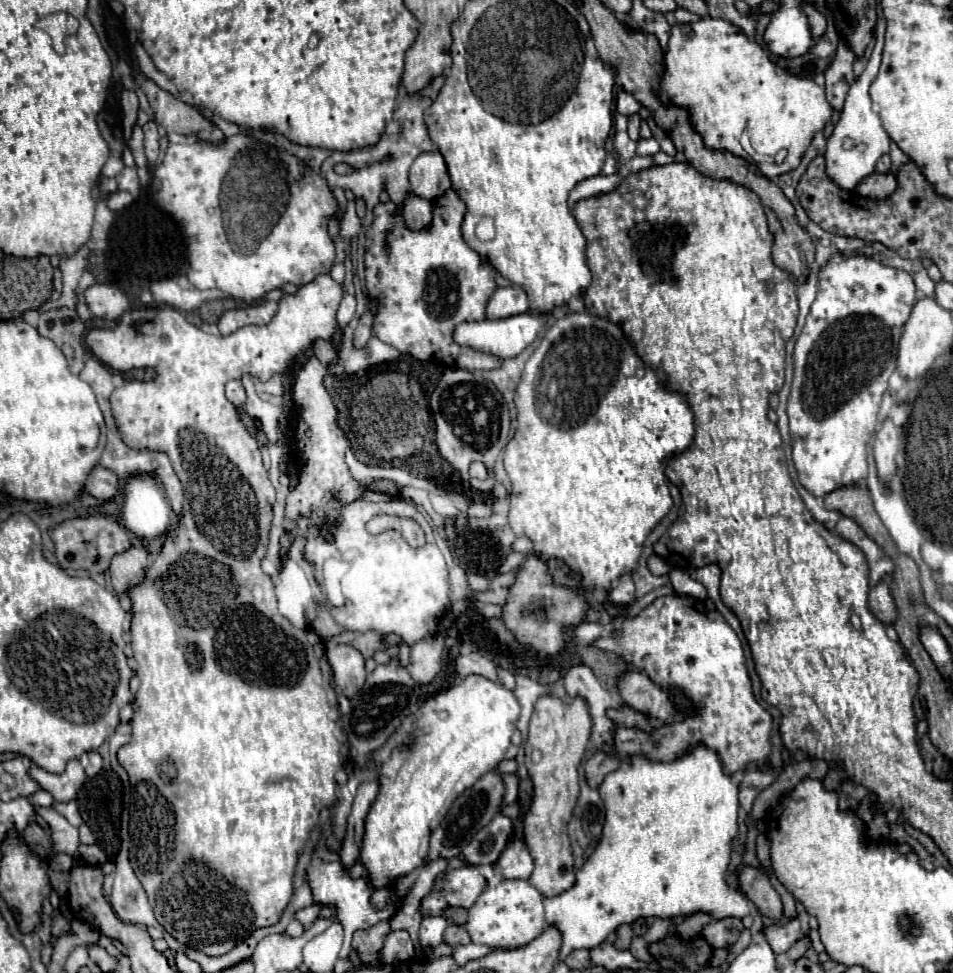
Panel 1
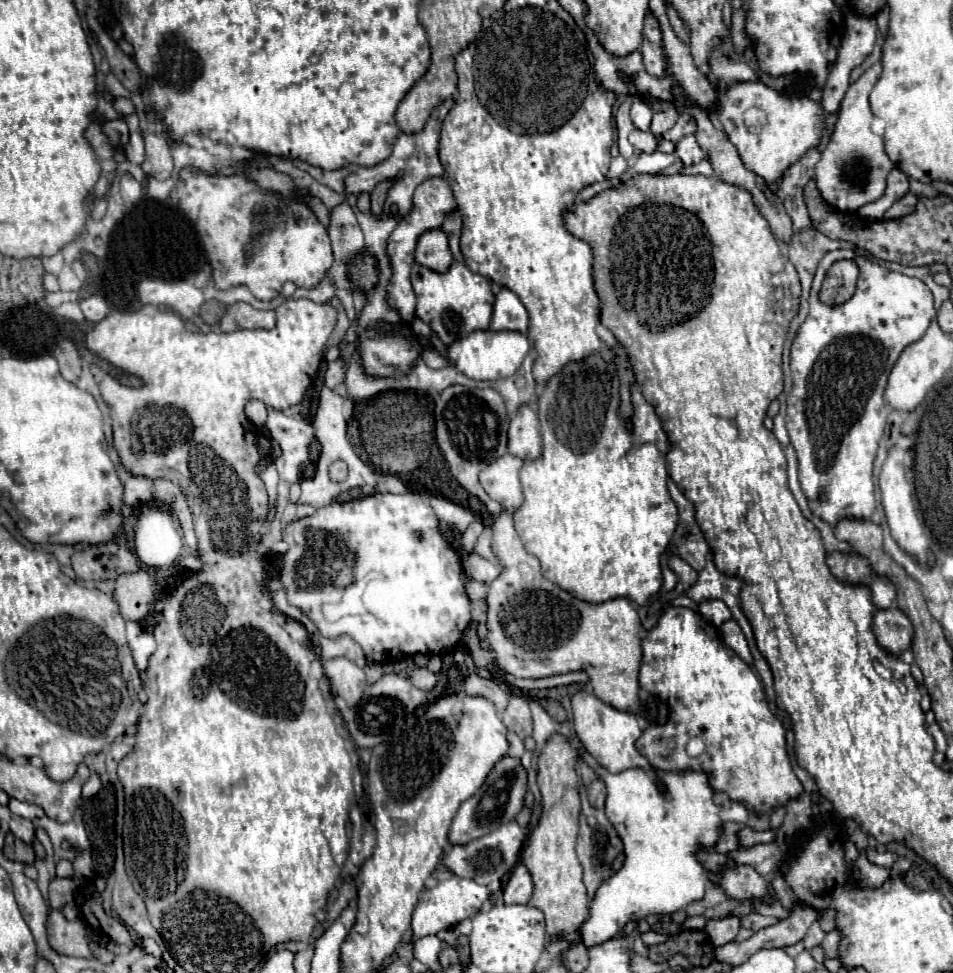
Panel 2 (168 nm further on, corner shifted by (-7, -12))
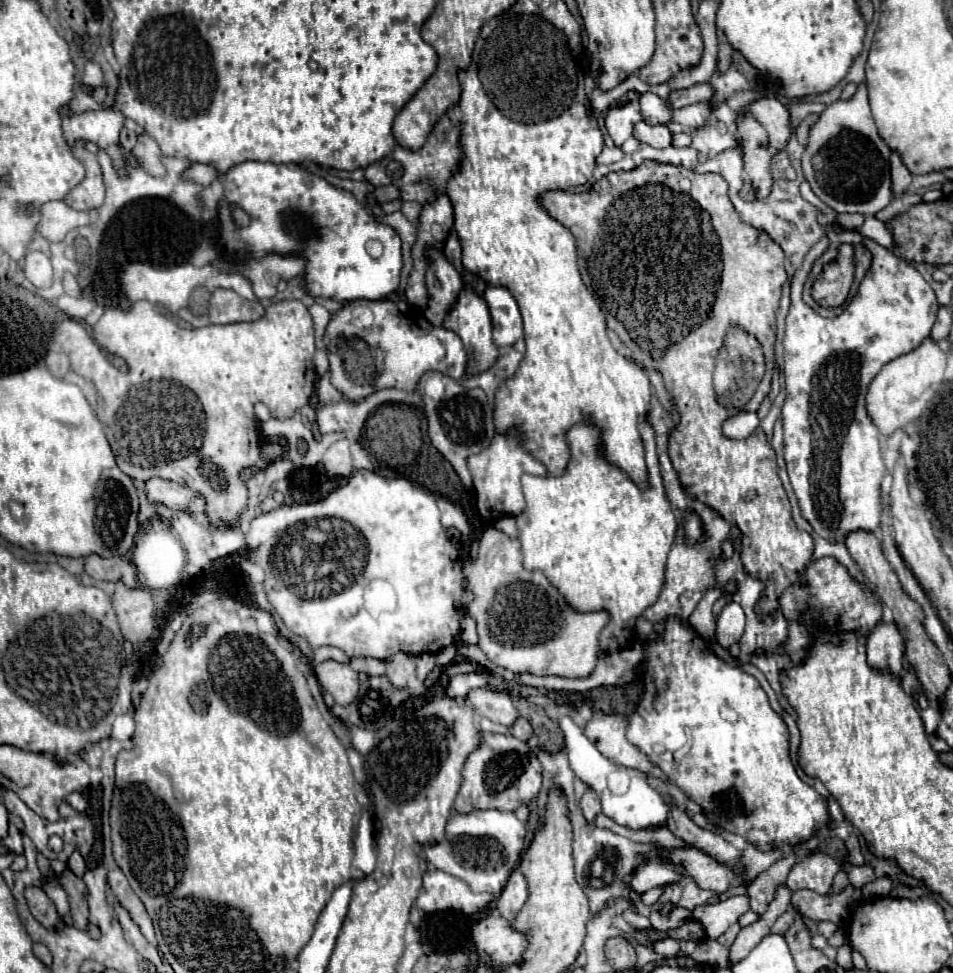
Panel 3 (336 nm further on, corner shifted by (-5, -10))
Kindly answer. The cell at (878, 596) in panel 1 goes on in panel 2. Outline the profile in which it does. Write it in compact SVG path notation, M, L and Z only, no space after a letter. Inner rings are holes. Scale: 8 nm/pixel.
M896 607L876 611L874 615L874 635L878 645L890 655L900 657L904 651L912 649L912 623L910 619Z

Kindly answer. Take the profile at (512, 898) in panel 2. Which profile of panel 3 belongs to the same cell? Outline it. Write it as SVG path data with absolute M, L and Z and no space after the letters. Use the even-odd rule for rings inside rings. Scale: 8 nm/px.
M516 867L514 873L510 875L506 887L502 889L502 895L496 903L496 907L504 919L514 919L518 915L518 911L522 909L526 897L528 897L528 883L526 883L522 871Z

